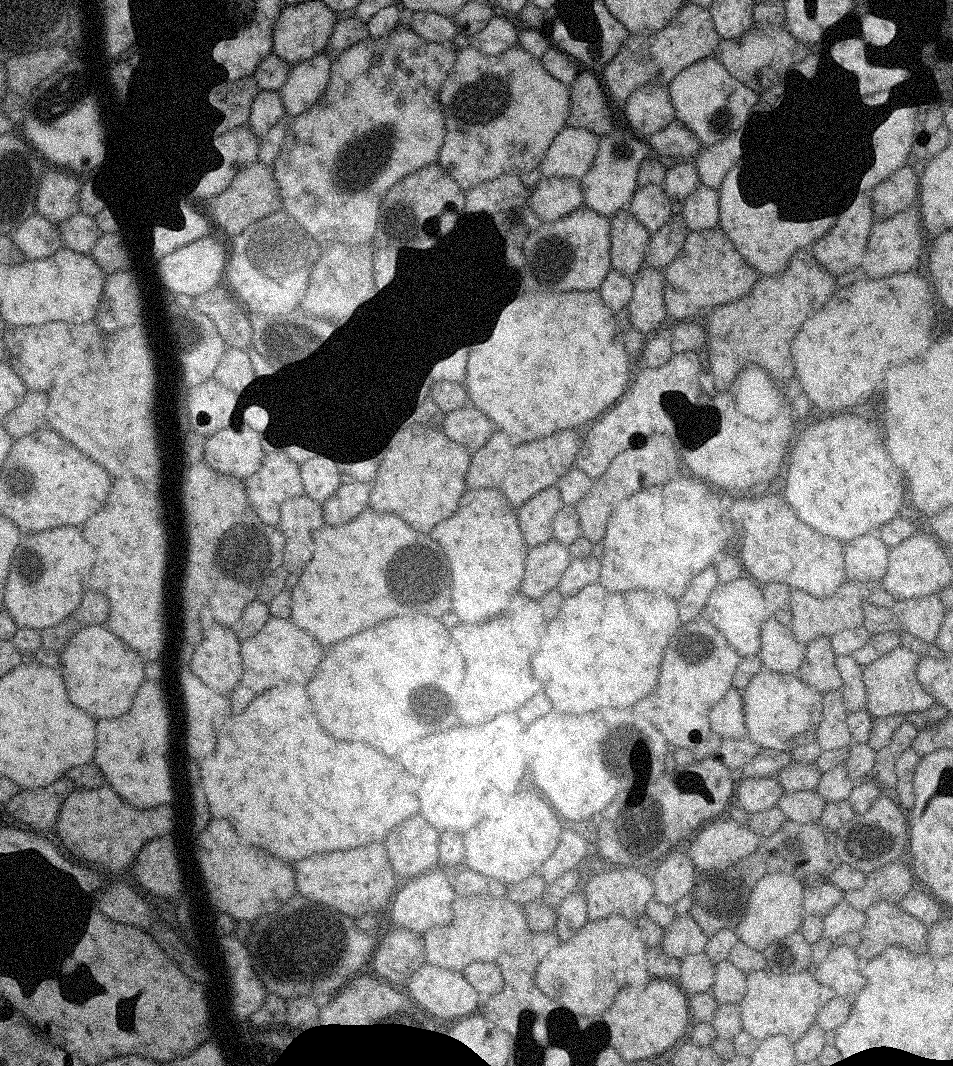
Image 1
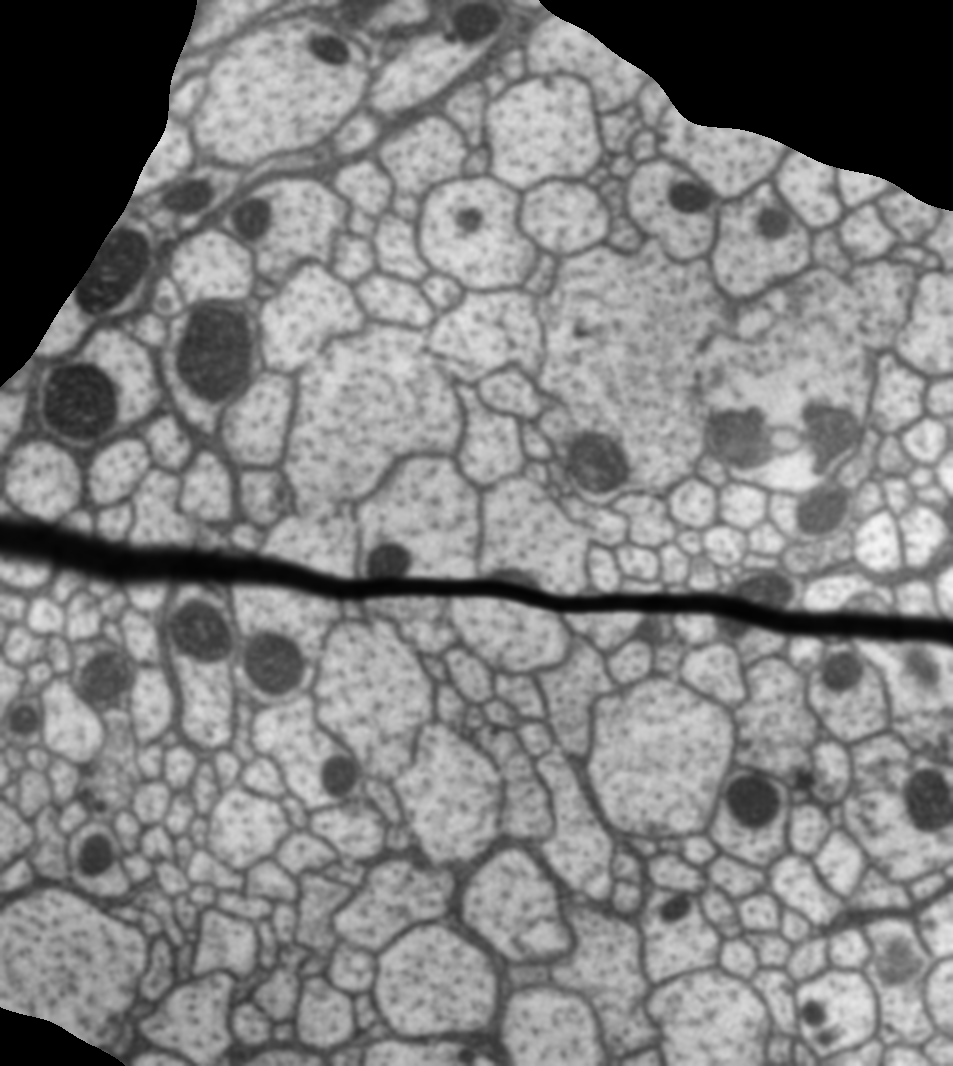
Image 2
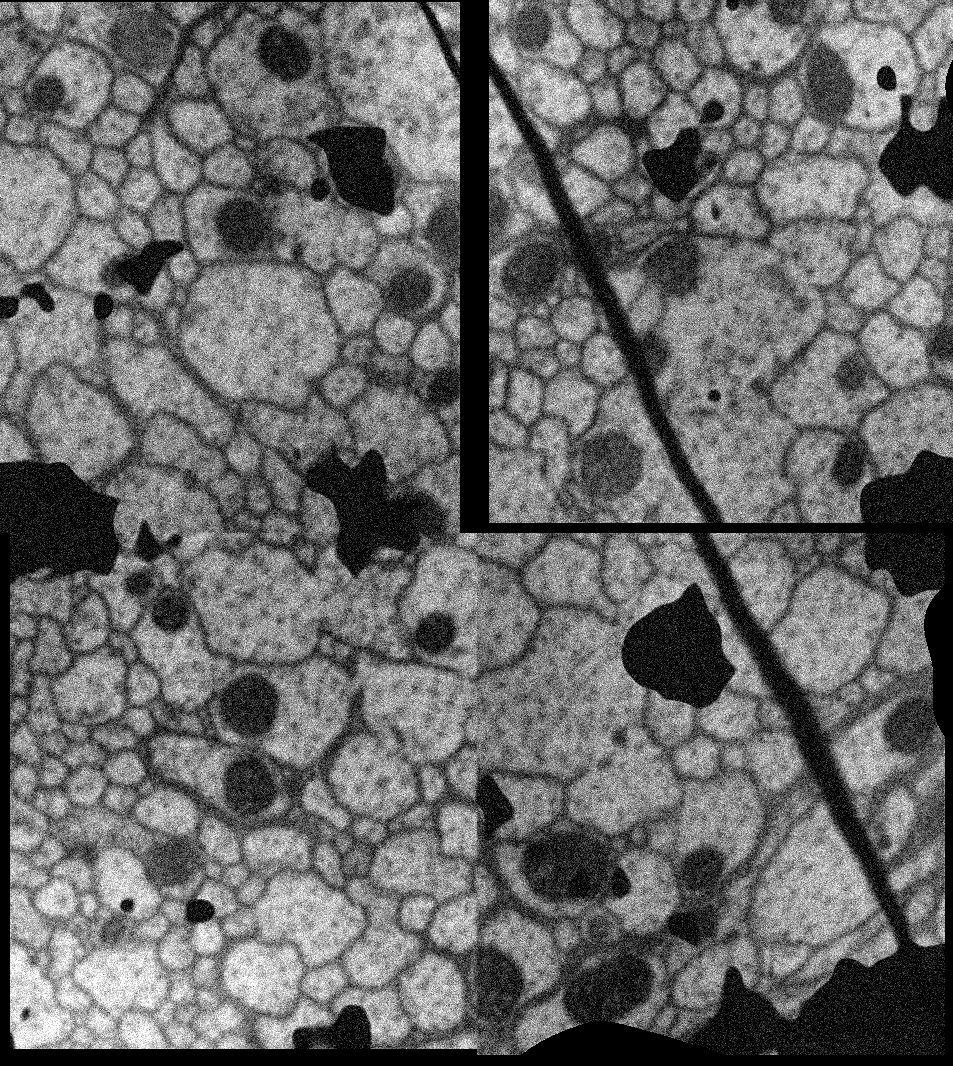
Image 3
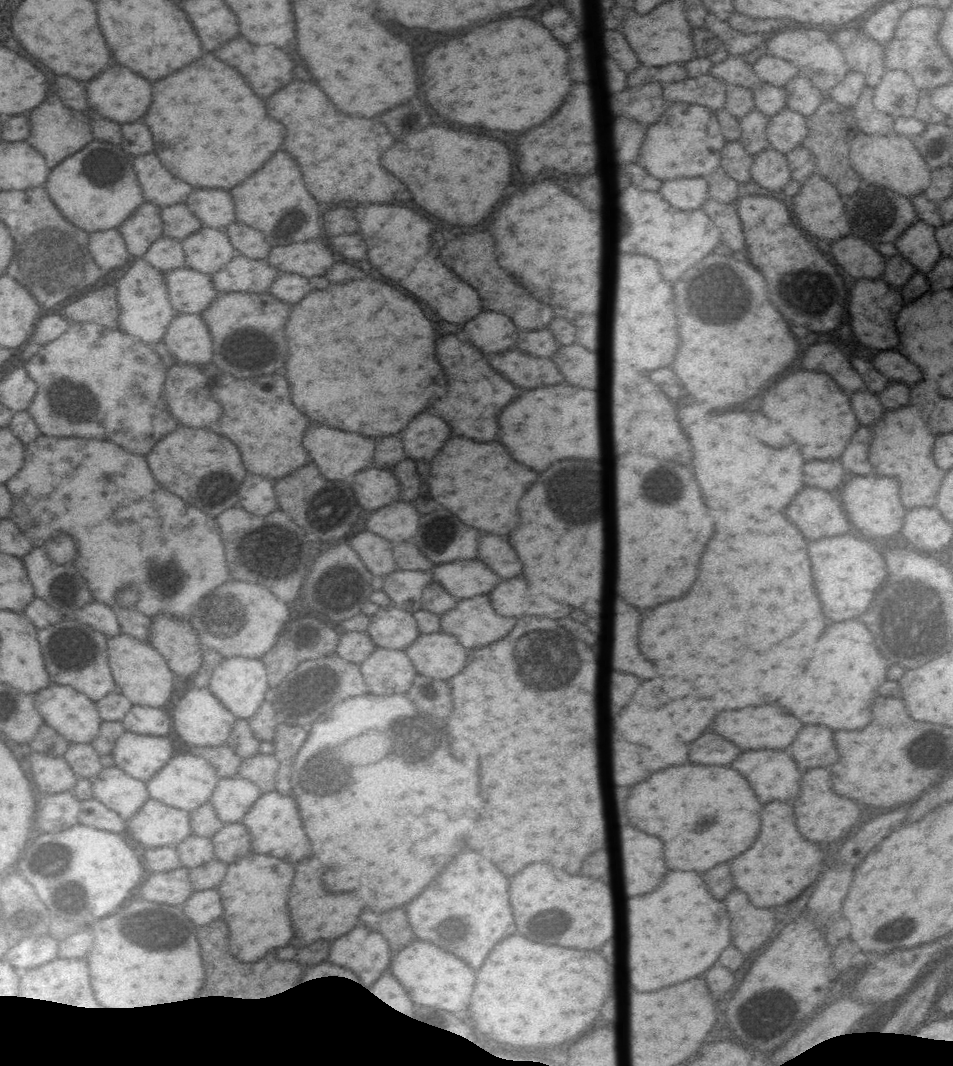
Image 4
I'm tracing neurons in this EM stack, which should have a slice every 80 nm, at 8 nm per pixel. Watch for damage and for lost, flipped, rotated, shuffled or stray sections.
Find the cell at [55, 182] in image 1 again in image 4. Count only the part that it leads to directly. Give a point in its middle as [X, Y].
[172, 888]

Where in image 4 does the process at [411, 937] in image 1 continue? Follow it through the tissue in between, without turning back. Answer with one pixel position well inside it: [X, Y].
[923, 527]

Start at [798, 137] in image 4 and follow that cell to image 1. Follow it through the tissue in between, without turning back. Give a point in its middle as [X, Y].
[803, 807]

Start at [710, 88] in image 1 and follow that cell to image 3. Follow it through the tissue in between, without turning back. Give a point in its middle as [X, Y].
[74, 85]

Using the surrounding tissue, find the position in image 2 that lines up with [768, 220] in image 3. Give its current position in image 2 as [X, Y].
[897, 349]

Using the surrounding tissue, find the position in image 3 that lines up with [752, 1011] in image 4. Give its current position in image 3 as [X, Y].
[916, 709]

